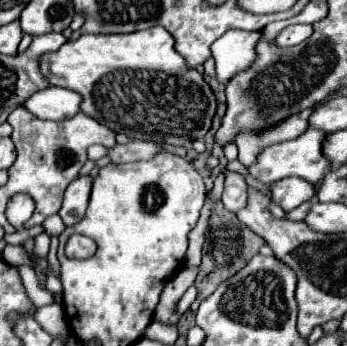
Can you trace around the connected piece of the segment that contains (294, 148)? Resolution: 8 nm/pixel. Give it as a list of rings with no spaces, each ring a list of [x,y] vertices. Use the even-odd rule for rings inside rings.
[[[309,129],[305,131],[301,137],[297,139],[291,139],[291,141],[283,141],[283,143],[275,143],[275,145],[269,145],[263,149],[263,153],[259,155],[257,163],[251,165],[247,171],[249,175],[253,175],[255,179],[263,181],[265,185],[271,185],[279,179],[285,179],[285,177],[303,177],[307,179],[309,183],[317,185],[323,181],[325,173],[329,171],[329,159],[323,155],[323,143],[325,143],[325,137],[327,133],[321,133],[321,129]]]

